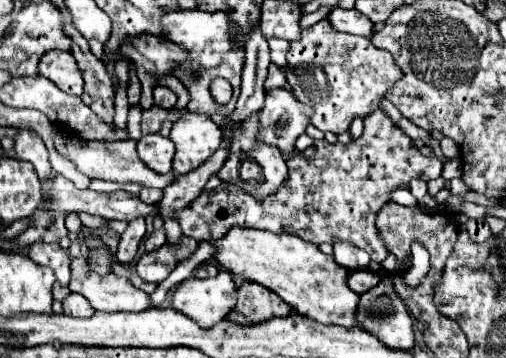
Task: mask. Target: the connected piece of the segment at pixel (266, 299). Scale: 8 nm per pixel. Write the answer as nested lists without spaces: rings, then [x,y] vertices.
[[[244,282],[238,288],[238,304],[228,314],[228,320],[238,324],[256,324],[260,320],[288,314],[288,304],[284,304],[284,300],[280,300],[272,290],[254,282]]]

